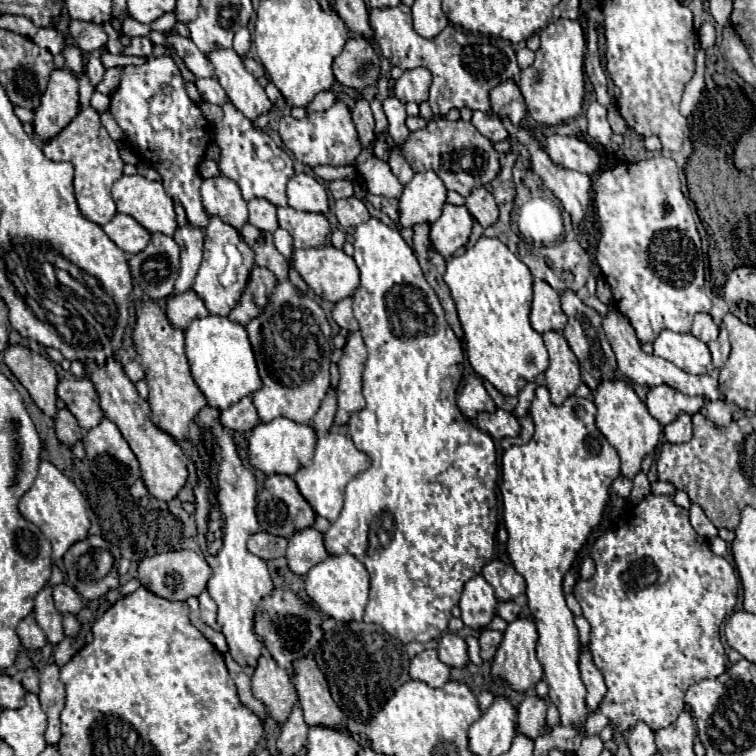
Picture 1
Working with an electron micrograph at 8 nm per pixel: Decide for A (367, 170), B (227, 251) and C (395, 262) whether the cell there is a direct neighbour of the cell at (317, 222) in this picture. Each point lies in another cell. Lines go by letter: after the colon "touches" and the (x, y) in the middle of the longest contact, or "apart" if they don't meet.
A: apart
B: apart
C: apart

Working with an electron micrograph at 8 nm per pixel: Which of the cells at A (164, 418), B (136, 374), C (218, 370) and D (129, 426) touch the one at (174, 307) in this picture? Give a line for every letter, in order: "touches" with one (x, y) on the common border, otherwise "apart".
A: touches (168, 321)
B: apart
C: touches (194, 319)
D: apart

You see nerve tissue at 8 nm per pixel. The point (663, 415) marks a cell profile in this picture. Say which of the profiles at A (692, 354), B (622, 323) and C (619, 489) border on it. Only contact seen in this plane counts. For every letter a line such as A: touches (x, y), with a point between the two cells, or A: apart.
A: apart
B: touches (679, 390)
C: apart

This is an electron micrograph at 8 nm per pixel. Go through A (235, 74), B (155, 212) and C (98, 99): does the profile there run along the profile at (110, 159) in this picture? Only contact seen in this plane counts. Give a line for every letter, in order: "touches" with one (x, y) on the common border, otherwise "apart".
A: apart
B: touches (111, 194)
C: touches (94, 108)

